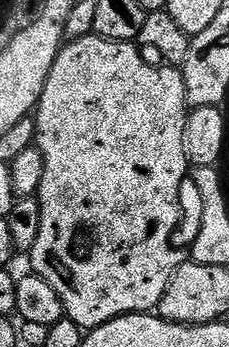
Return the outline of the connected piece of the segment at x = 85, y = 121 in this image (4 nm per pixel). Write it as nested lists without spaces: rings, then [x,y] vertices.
[[[96,35],[62,44],[61,52],[47,75],[41,101],[35,110],[35,144],[43,155],[43,183],[36,199],[41,205],[43,223],[39,227],[39,239],[35,239],[31,254],[32,272],[51,283],[59,299],[63,299],[66,318],[75,322],[83,331],[98,329],[103,323],[114,321],[117,317],[125,317],[129,313],[156,310],[157,304],[163,299],[163,291],[167,291],[167,283],[171,283],[171,275],[187,260],[186,254],[173,249],[173,232],[181,221],[181,184],[184,181],[186,184],[187,174],[191,169],[183,147],[187,116],[184,75],[177,67],[156,69],[151,62],[145,61],[144,56],[146,57],[146,54],[132,41],[112,41]]]

